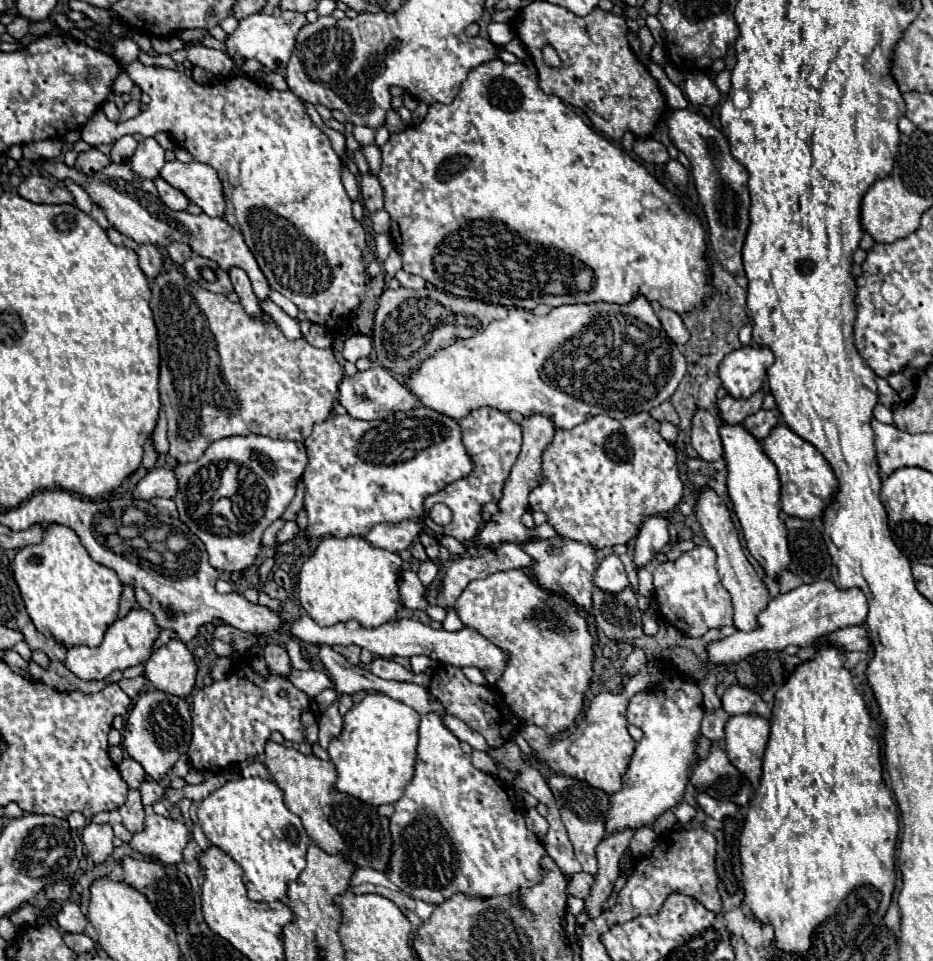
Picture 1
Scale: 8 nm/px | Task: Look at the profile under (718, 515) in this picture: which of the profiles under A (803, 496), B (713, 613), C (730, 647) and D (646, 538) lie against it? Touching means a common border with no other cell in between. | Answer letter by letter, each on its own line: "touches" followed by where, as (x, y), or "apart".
A: apart
B: touches (720, 580)
C: touches (756, 619)
D: apart

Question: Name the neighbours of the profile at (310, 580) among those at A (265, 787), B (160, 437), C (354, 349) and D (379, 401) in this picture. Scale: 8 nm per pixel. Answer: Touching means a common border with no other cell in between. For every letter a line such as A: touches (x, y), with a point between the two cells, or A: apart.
A: apart
B: apart
C: apart
D: apart

